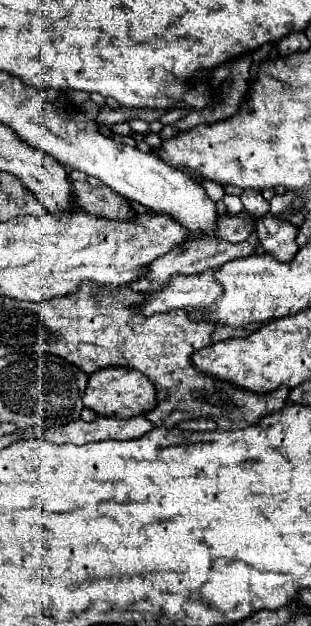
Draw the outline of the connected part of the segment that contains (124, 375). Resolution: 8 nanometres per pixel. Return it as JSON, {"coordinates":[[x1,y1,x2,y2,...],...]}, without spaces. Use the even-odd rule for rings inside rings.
{"coordinates":[[100,368,88,380,88,388,84,392,84,406,96,410,100,416,116,416,116,418,132,418,140,416,156,406,156,390,152,382,132,368]]}

